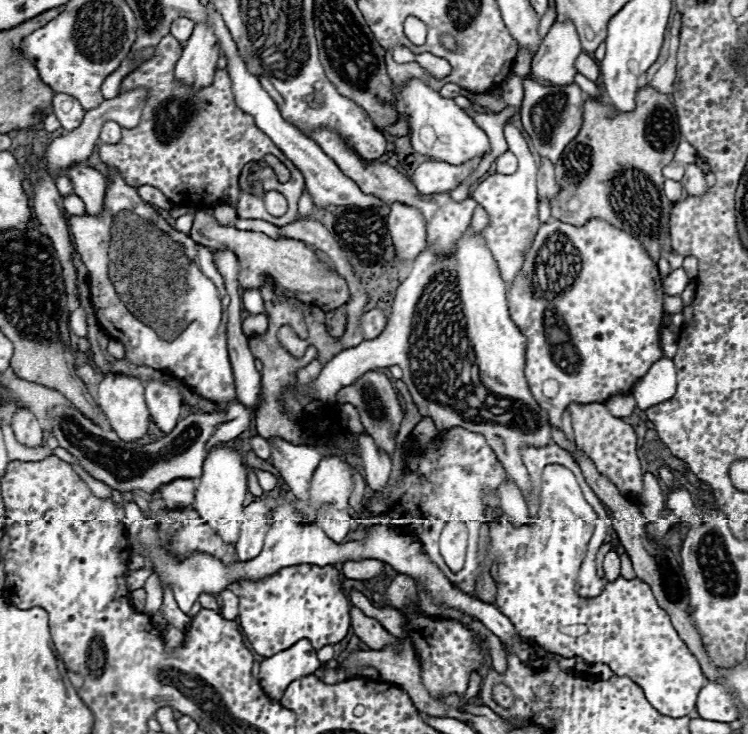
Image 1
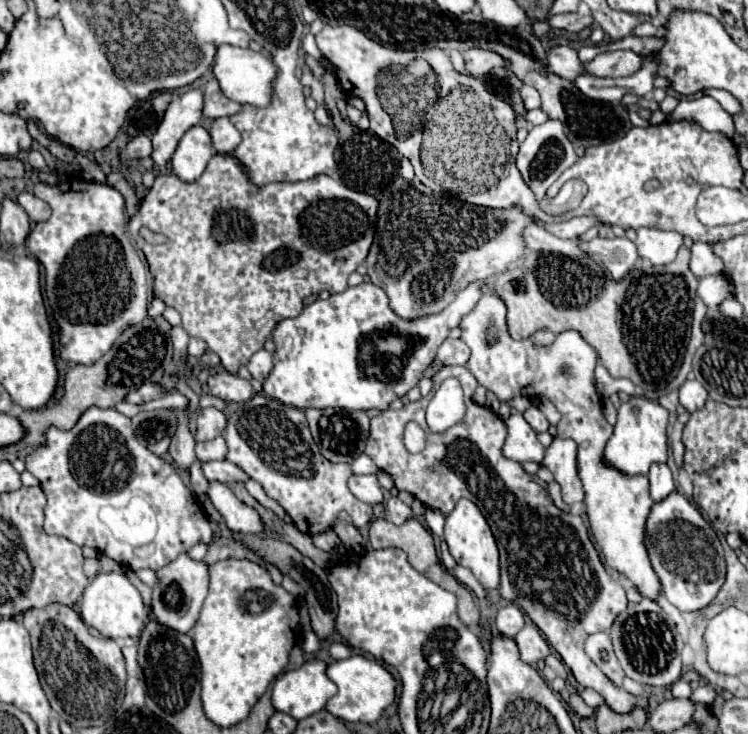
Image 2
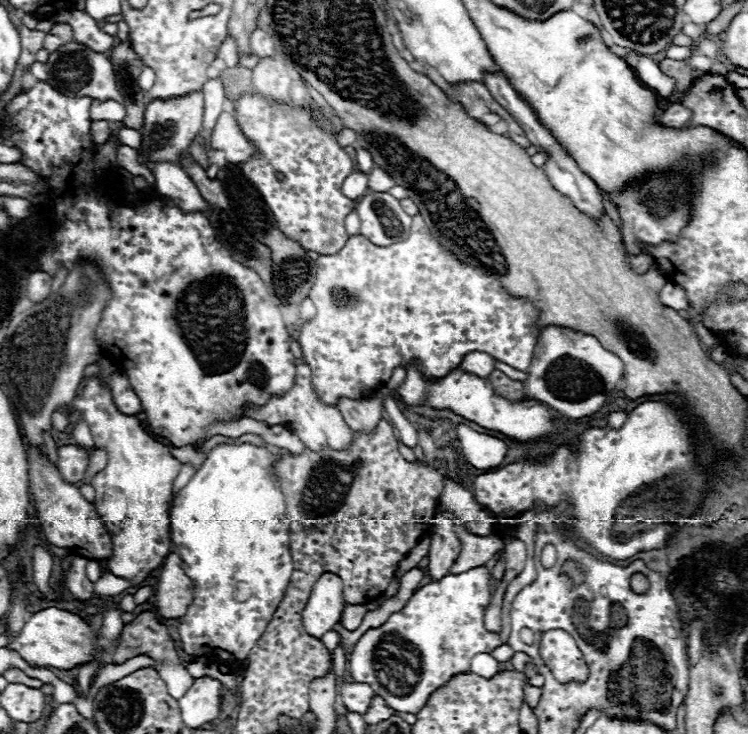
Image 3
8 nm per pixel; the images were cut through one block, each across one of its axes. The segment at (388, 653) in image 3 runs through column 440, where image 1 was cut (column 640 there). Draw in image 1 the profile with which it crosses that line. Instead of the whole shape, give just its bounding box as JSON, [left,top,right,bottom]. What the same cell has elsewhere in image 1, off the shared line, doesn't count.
[490,464,704,718]

